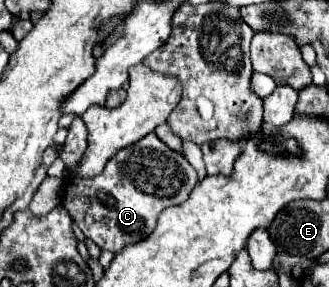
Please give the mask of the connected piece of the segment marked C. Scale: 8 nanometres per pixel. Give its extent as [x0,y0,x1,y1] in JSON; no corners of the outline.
[63,134,197,254]

